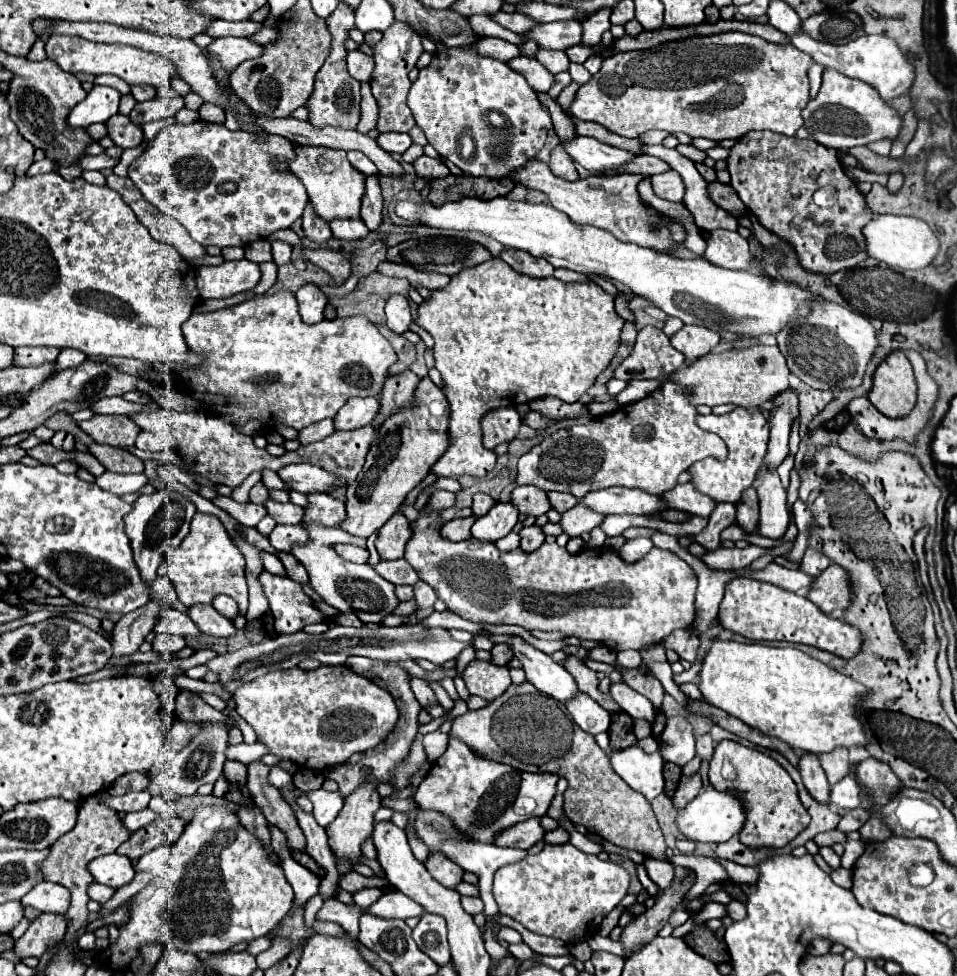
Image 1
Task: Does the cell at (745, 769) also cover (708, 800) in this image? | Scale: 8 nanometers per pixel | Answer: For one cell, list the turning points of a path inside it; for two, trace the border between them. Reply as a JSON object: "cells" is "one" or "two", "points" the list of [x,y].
{"cells":"two","points":[[711,786],[722,792],[731,792],[743,802],[744,810],[746,811],[746,823],[738,835]]}

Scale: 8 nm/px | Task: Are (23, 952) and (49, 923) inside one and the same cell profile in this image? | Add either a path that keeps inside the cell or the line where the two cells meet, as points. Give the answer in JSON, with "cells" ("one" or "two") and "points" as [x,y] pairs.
{"cells":"one","points":[[34,947]]}

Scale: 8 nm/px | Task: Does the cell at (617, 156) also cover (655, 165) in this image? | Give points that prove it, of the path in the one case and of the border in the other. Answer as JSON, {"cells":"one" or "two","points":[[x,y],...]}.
{"cells":"two","points":[[617,172],[619,169],[623,167],[623,165],[627,165],[628,162],[631,162],[635,160],[637,157],[639,157],[640,153]]}

